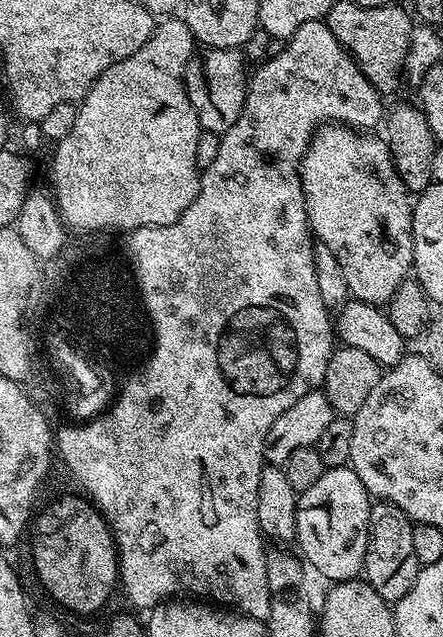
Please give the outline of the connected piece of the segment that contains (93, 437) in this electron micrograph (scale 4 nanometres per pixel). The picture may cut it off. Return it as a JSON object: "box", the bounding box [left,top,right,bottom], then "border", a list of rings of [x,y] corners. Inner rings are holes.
{"box":[55,20,379,621],"border":[[[322,20],[307,21],[307,25],[299,25],[299,29],[295,29],[295,33],[284,44],[285,47],[276,52],[272,57],[265,60],[256,68],[257,71],[252,72],[251,78],[247,83],[245,93],[245,107],[239,113],[239,117],[235,121],[235,125],[231,125],[231,129],[227,129],[221,135],[221,144],[219,145],[219,157],[215,157],[215,165],[204,168],[201,175],[201,187],[197,190],[197,199],[183,213],[183,217],[179,217],[179,221],[175,221],[171,225],[163,225],[162,227],[140,227],[135,229],[132,240],[132,255],[136,260],[137,274],[140,275],[141,285],[144,287],[145,297],[149,303],[149,309],[153,314],[153,319],[157,323],[157,335],[159,337],[159,345],[156,346],[154,355],[149,361],[148,370],[144,371],[138,378],[133,377],[133,382],[124,390],[124,396],[121,402],[117,404],[117,408],[112,410],[112,414],[98,420],[88,421],[73,421],[70,427],[56,428],[55,431],[55,451],[61,454],[61,459],[65,462],[65,467],[81,482],[80,490],[91,500],[94,507],[105,516],[109,526],[113,529],[113,540],[117,542],[117,557],[119,560],[119,587],[125,595],[137,607],[146,607],[152,609],[168,600],[170,597],[177,597],[180,591],[190,591],[190,596],[204,597],[206,600],[212,601],[217,605],[224,605],[229,609],[236,609],[240,614],[249,616],[250,619],[259,619],[262,621],[268,620],[271,613],[271,593],[267,585],[267,561],[265,560],[265,552],[267,550],[266,540],[261,534],[261,526],[259,525],[259,517],[257,516],[257,506],[259,505],[259,477],[261,476],[262,467],[266,466],[265,461],[265,442],[269,436],[269,430],[275,420],[282,415],[287,409],[291,409],[291,405],[295,405],[295,401],[299,401],[299,397],[303,397],[308,391],[318,390],[325,382],[325,374],[327,373],[327,361],[331,357],[335,346],[335,327],[331,322],[330,308],[325,306],[323,297],[319,293],[319,281],[315,277],[315,269],[313,268],[313,245],[315,242],[314,236],[311,234],[309,226],[309,215],[305,212],[305,195],[301,192],[301,176],[299,168],[301,158],[305,156],[306,149],[309,148],[309,143],[312,141],[315,132],[322,125],[328,124],[330,121],[337,121],[341,115],[341,110],[344,109],[345,103],[373,103],[379,99],[378,92],[372,90],[368,83],[365,82],[363,73],[359,69],[359,65],[348,53],[343,49],[343,45],[339,45],[339,41],[335,41],[335,33],[331,33],[331,29]]]}

